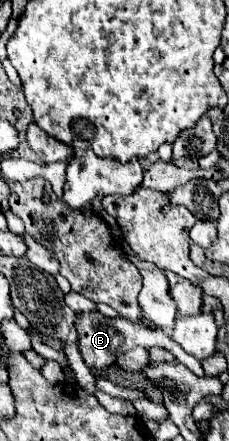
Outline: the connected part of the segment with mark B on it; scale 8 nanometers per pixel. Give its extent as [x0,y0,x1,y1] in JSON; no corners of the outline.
[77,312,202,377]

